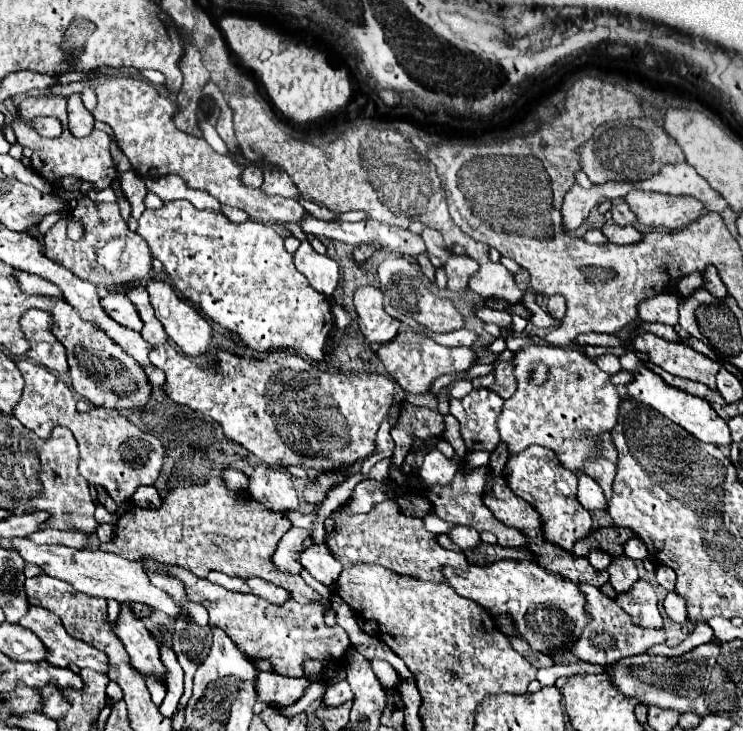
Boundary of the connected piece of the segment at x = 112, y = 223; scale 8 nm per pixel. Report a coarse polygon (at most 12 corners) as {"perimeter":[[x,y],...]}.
{"perimeter":[[83,198],[43,236],[45,254],[79,278],[121,290],[151,276],[149,246],[113,204]]}

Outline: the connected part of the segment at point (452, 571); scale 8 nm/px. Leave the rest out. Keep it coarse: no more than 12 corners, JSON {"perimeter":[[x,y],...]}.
{"perimeter":[[537,562],[441,566],[459,596],[511,614],[533,650],[559,654],[587,614],[577,584]]}

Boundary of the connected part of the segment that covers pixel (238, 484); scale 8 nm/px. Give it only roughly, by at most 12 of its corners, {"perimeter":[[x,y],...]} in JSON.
{"perimeter":[[241,470],[221,472],[229,490],[245,492],[247,476]]}

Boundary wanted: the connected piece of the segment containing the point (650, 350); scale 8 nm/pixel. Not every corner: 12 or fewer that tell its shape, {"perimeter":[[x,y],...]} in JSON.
{"perimeter":[[639,334],[633,348],[673,376],[715,390],[719,362],[681,342]]}

